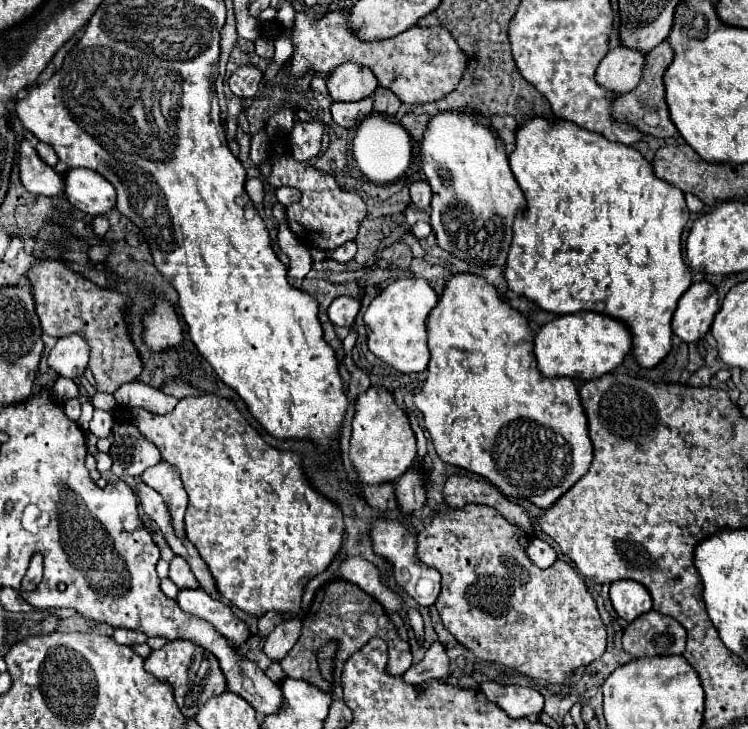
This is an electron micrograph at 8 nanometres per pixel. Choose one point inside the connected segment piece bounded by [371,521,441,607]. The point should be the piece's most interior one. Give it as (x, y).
(391, 540)

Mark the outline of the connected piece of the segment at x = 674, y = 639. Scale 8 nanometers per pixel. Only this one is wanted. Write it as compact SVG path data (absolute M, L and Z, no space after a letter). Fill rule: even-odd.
M657 611L637 617L623 633L623 649L631 653L631 657L681 655L685 641L685 627L677 619Z

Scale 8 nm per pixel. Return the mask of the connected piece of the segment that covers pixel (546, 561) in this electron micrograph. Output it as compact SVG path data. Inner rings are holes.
M529 537L527 557L533 561L533 565L537 565L541 569L547 569L547 567L551 567L557 561L555 549L547 541L543 541L539 537Z

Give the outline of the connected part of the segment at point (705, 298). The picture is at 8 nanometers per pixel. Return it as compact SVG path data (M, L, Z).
M693 283L679 299L673 315L673 333L685 343L699 343L711 331L711 323L719 313L719 297L711 283Z

